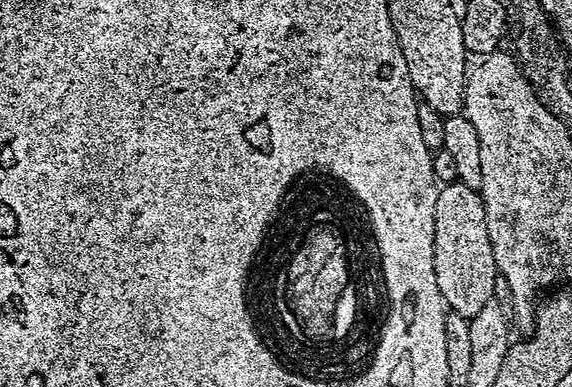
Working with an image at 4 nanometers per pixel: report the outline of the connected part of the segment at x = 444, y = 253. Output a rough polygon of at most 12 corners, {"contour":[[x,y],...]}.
{"contour":[[444,184],[433,271],[448,310],[470,319],[499,268],[482,192]]}

